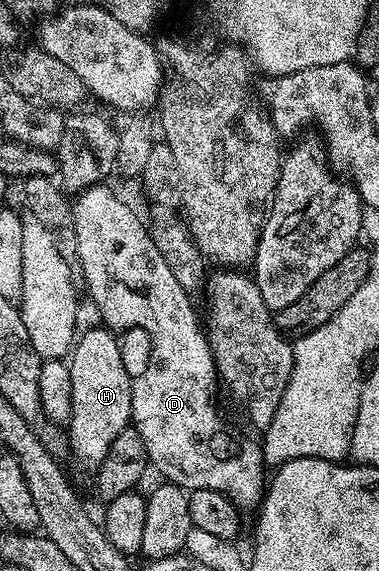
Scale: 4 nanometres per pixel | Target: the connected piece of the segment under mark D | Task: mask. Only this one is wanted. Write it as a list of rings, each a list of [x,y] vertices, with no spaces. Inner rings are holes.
[[[106,183],[85,188],[74,197],[71,205],[76,220],[78,253],[81,256],[82,283],[87,286],[93,303],[103,315],[102,323],[108,329],[140,328],[151,339],[151,361],[140,376],[132,379],[132,406],[130,423],[145,442],[147,459],[160,472],[164,481],[192,490],[208,488],[223,492],[240,510],[258,509],[269,483],[269,468],[263,462],[263,446],[258,439],[250,440],[227,428],[215,409],[217,373],[215,359],[207,341],[201,316],[191,305],[192,297],[173,276],[169,263],[158,252],[148,232],[144,217],[138,216],[117,198],[114,187]]]

